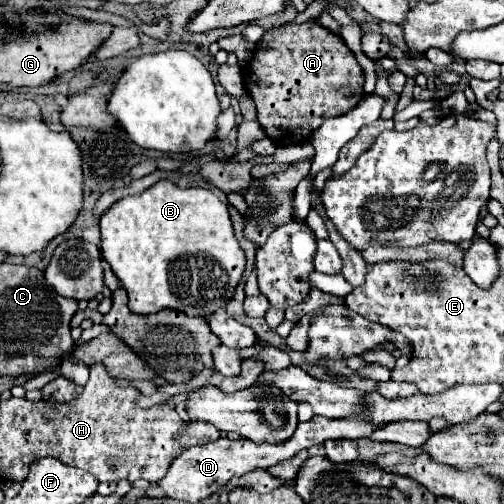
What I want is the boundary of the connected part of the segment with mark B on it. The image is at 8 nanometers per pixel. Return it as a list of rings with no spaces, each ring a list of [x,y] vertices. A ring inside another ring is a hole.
[[[159,180],[157,184],[153,184],[151,188],[147,188],[141,194],[135,196],[127,196],[127,198],[119,198],[103,216],[101,216],[101,254],[103,258],[109,262],[109,266],[113,268],[115,276],[121,280],[121,286],[127,290],[129,296],[129,308],[135,314],[155,314],[163,308],[173,308],[179,312],[185,312],[189,316],[205,316],[211,312],[217,312],[219,308],[225,308],[227,300],[233,298],[235,286],[241,280],[241,274],[245,270],[245,254],[239,248],[235,234],[233,234],[233,226],[231,226],[231,218],[227,212],[227,204],[223,204],[211,190],[207,188],[179,188],[177,184],[173,184],[171,180]]]

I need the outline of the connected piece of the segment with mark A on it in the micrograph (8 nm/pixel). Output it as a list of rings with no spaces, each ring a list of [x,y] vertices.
[[[315,20],[267,28],[255,46],[251,62],[243,66],[243,74],[245,88],[257,108],[257,120],[263,126],[265,134],[275,142],[275,146],[307,142],[311,138],[311,132],[319,128],[327,118],[347,114],[363,98],[363,70],[357,64],[353,52],[347,48],[339,34],[329,32]]]

